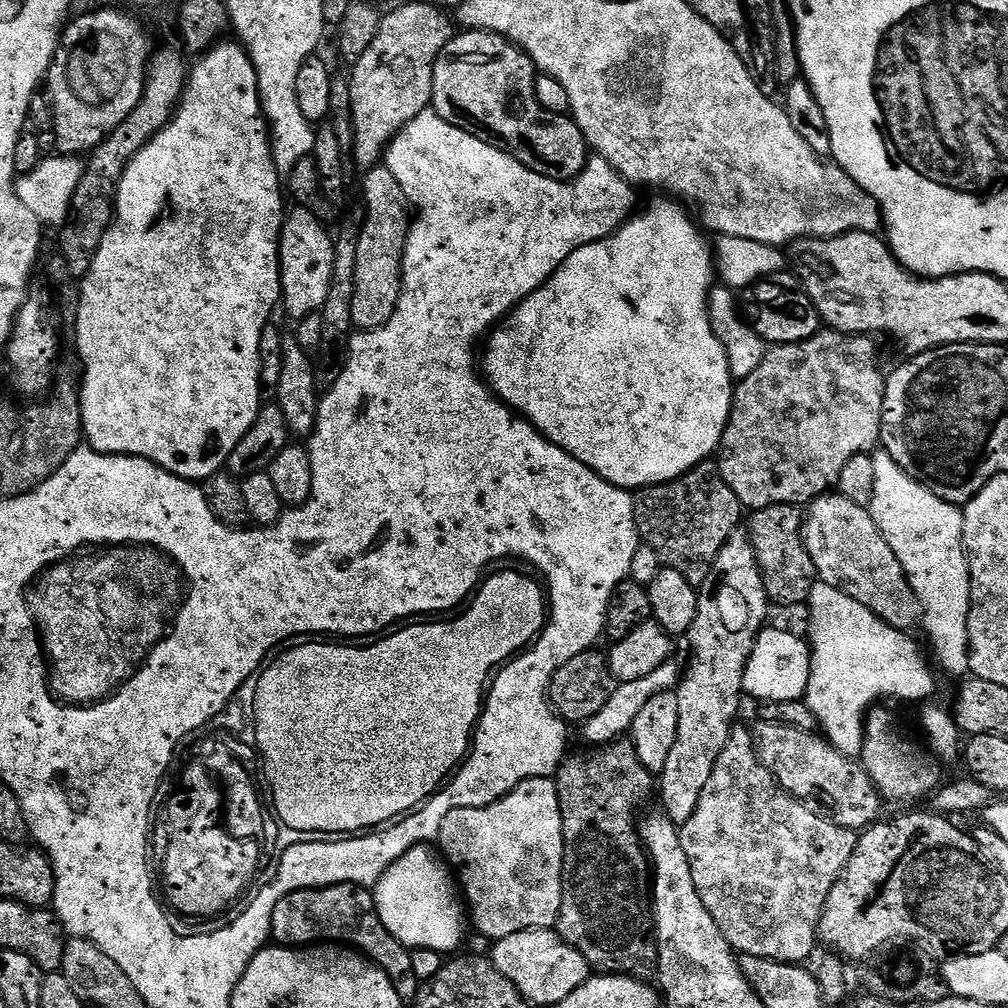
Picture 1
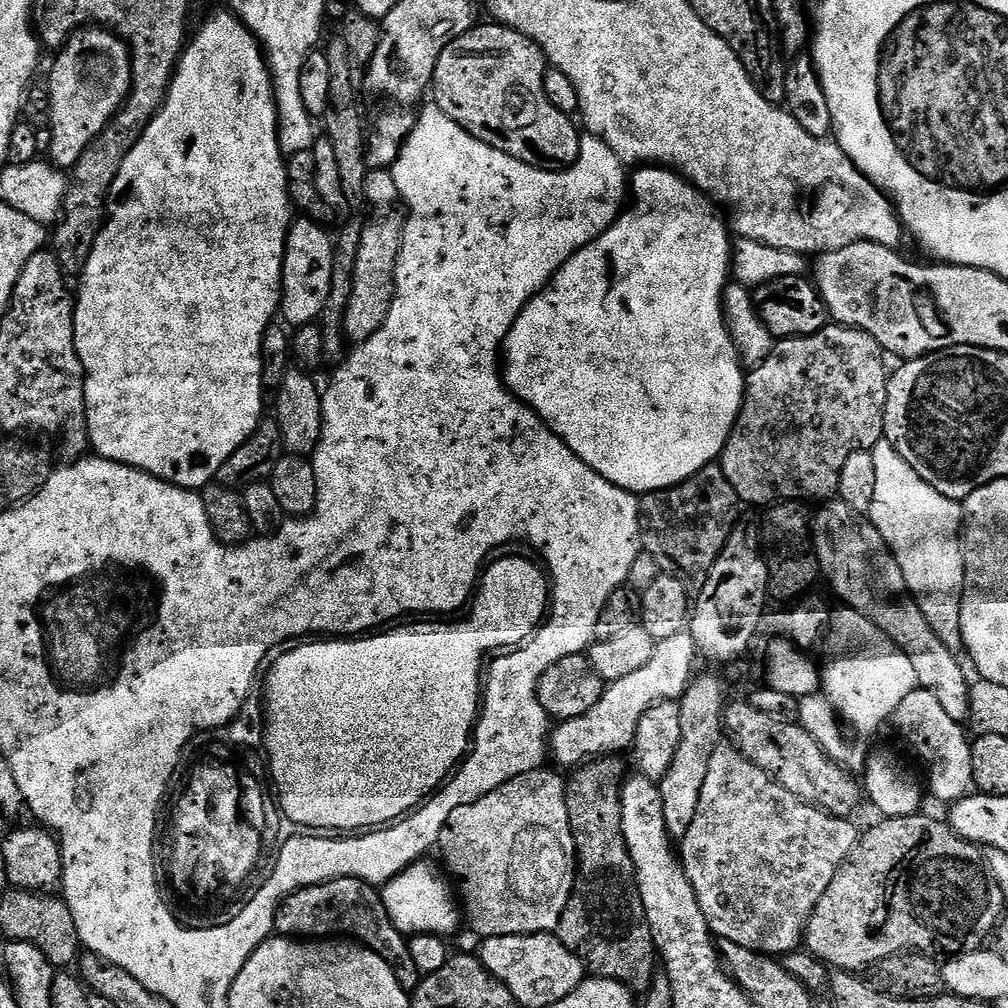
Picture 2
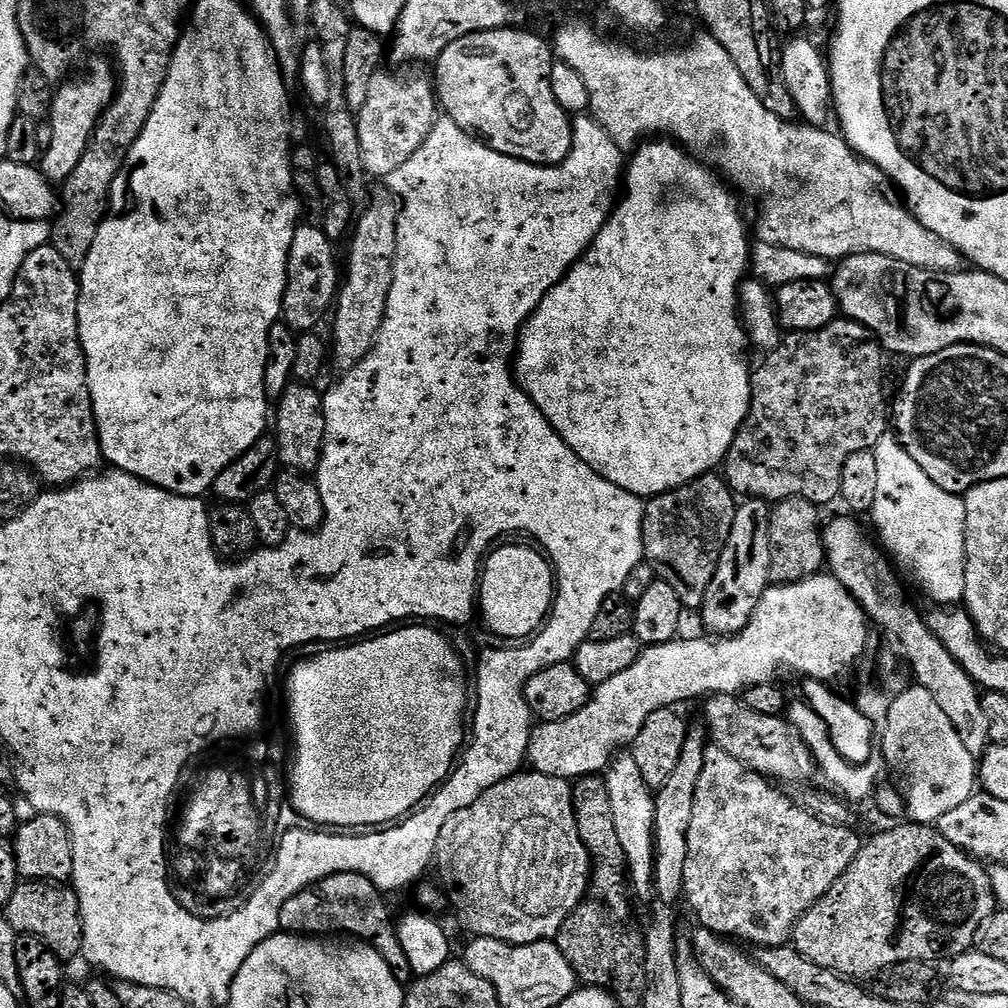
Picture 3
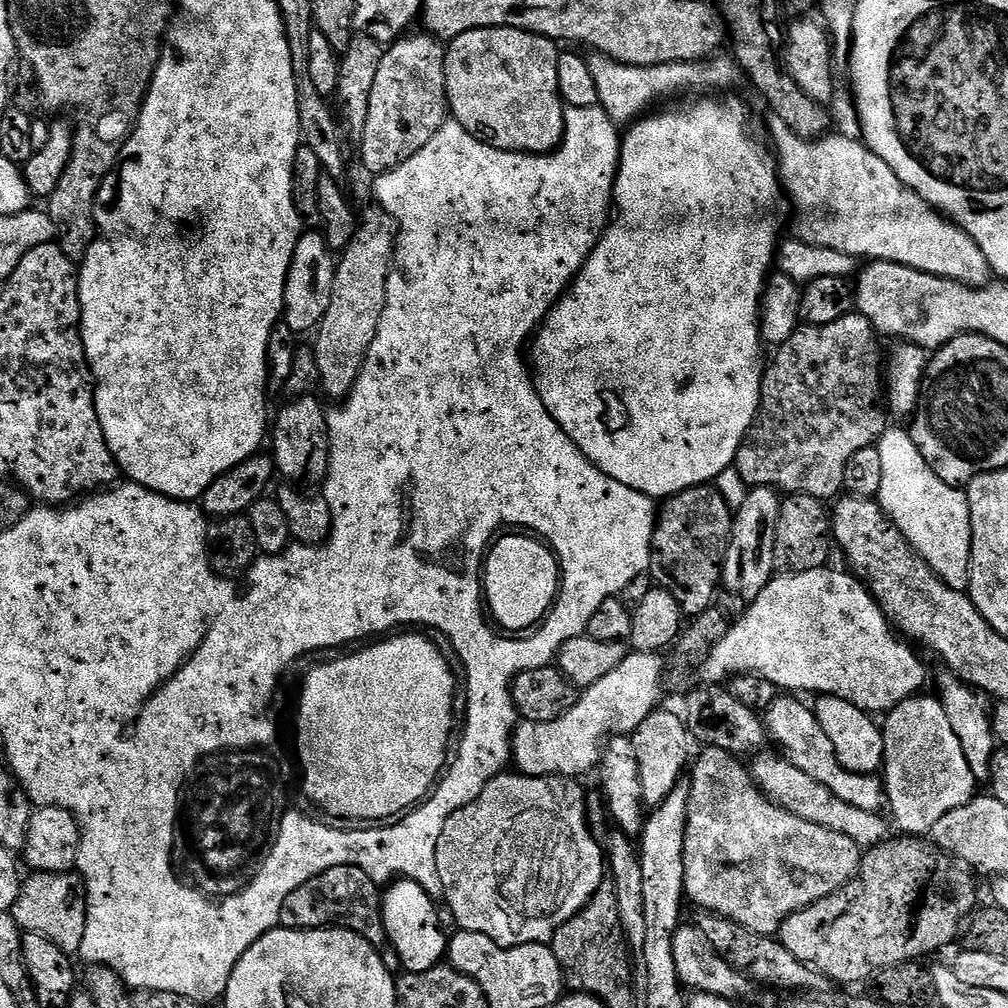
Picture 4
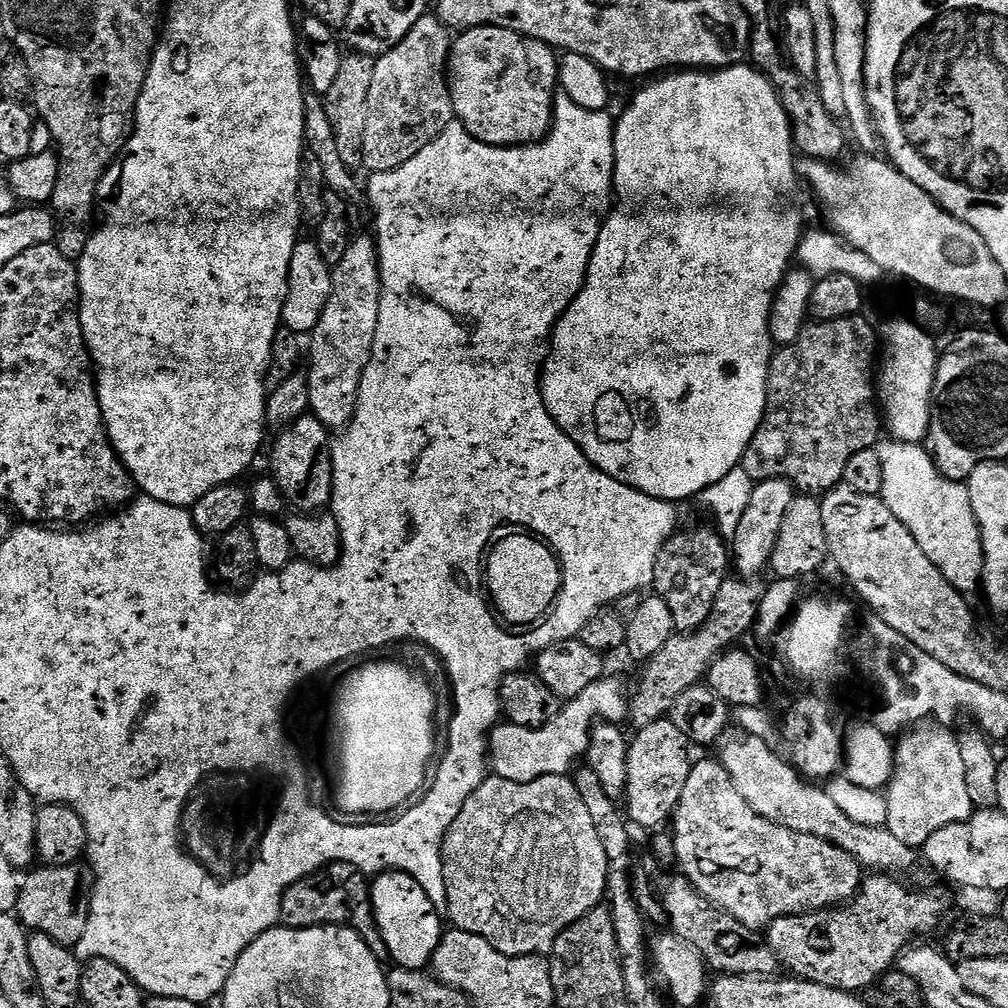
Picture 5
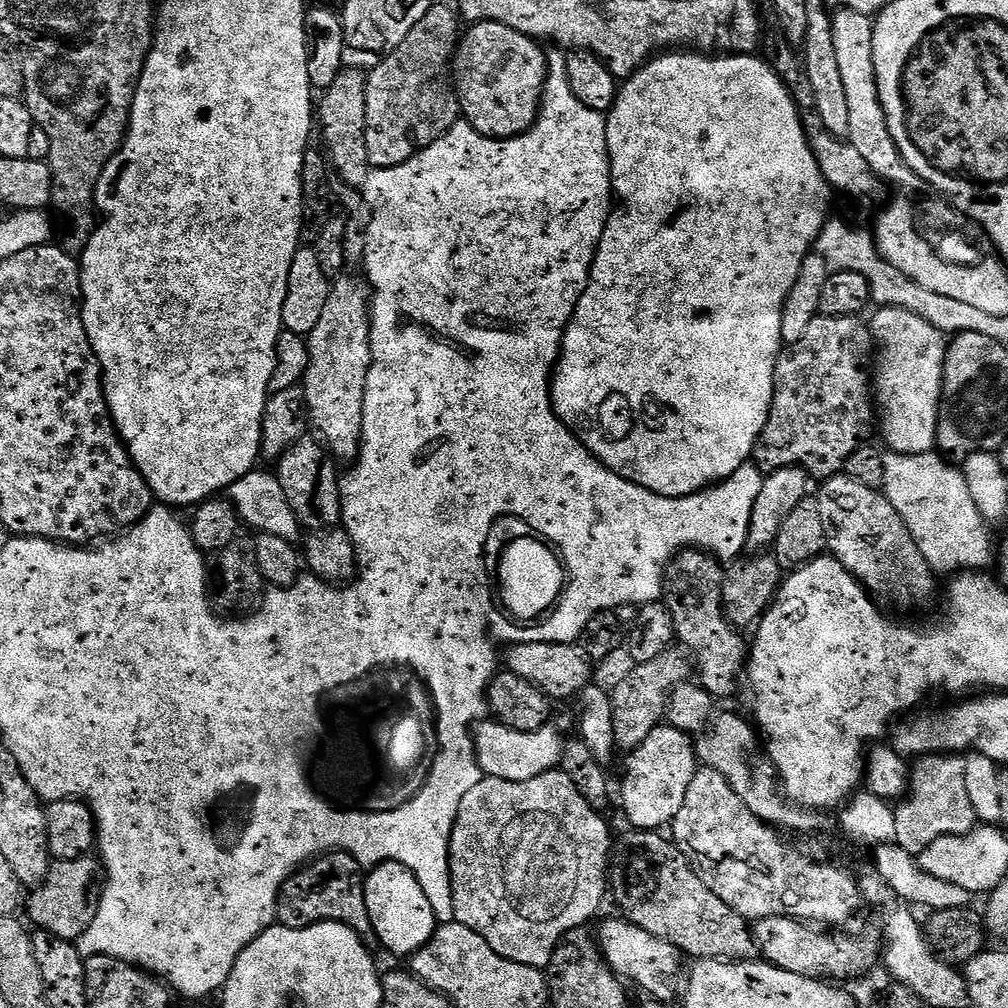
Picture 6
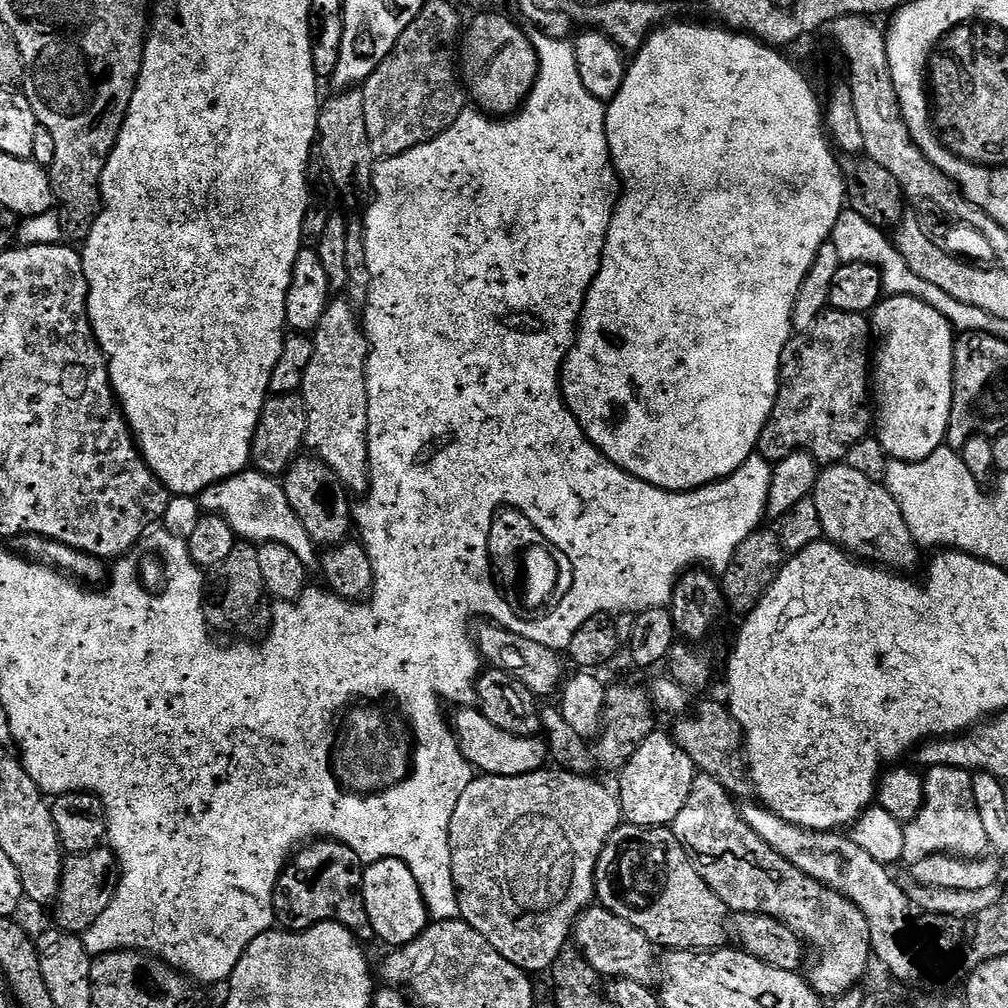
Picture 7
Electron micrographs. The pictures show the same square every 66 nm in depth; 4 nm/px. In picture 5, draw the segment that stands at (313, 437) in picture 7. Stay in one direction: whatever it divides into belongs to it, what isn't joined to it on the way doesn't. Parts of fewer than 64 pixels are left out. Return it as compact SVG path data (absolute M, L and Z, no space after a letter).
M368 234L357 235L349 243L342 262L332 268L330 298L326 310L322 310L322 318L318 318L318 326L310 334L312 349L306 352L307 359L308 356L312 359L306 369L310 390L308 406L311 415L317 416L330 430L343 430L352 420L362 374L372 357L381 295L377 241Z

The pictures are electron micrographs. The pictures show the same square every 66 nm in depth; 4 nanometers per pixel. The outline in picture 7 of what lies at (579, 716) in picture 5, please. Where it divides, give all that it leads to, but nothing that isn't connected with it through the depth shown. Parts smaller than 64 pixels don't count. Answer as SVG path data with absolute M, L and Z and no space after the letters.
M476 706L461 707L456 716L454 735L462 754L477 773L485 776L525 776L541 771L549 759L548 745L543 739L533 736L514 736L494 726Z

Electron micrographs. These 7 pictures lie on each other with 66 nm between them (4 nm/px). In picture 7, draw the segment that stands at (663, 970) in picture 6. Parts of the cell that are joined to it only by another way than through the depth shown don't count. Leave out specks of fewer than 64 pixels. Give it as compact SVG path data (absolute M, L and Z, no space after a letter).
M589 906L580 913L574 925L574 948L601 978L633 980L639 984L650 981L651 976L653 979L654 945L641 932L622 922L622 918L599 906Z

